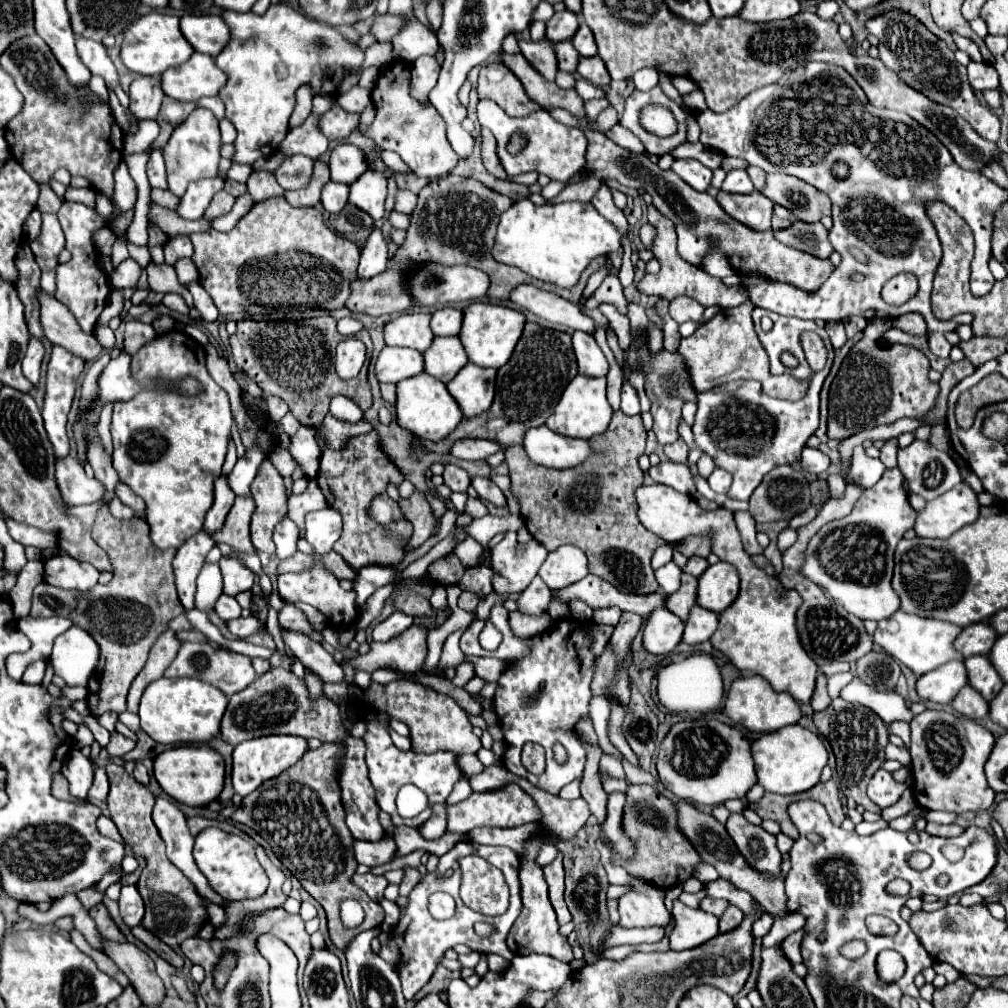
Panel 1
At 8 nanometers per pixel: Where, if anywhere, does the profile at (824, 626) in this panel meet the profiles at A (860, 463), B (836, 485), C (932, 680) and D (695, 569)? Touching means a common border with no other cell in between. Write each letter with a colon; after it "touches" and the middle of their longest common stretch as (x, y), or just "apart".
A: touches (857, 484)
B: touches (841, 495)
C: apart
D: apart

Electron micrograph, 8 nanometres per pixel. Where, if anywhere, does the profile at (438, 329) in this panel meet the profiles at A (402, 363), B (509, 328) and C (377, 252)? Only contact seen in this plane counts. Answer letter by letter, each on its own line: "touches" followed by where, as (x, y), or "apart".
A: apart
B: touches (461, 321)
C: apart

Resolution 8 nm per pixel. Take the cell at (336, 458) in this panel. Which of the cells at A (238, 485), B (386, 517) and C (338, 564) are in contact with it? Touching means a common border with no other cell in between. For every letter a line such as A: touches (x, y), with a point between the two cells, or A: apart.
A: apart
B: touches (379, 522)
C: touches (345, 560)

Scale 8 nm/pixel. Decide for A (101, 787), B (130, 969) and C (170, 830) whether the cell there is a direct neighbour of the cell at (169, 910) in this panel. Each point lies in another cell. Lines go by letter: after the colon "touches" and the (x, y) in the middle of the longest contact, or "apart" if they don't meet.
A: touches (108, 783)
B: apart
C: touches (166, 854)

